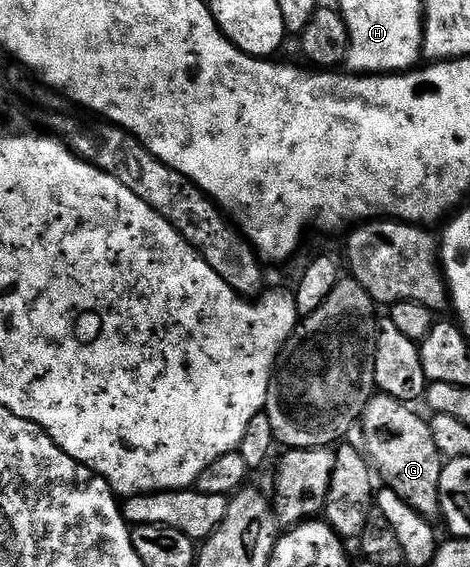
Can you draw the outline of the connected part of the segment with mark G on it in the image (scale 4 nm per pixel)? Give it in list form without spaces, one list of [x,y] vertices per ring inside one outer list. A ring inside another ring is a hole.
[[[381,392],[375,393],[360,419],[360,431],[366,437],[365,453],[385,489],[396,492],[400,500],[412,504],[420,516],[431,520],[441,515],[440,472],[444,465],[442,454],[432,440],[429,421],[414,411],[413,405],[396,400]]]

